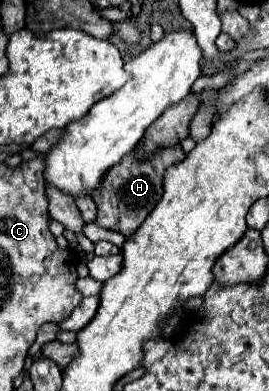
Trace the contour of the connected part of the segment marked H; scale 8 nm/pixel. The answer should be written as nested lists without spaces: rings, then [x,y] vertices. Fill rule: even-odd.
[[[171,144],[169,148],[159,148],[153,154],[153,168],[151,168],[149,160],[139,158],[139,146],[135,148],[135,152],[125,154],[123,160],[119,164],[115,164],[103,176],[103,182],[95,190],[91,190],[91,196],[97,204],[95,224],[105,230],[115,230],[115,232],[121,232],[123,236],[131,236],[131,232],[135,232],[143,224],[143,220],[149,216],[149,212],[159,202],[159,198],[163,194],[161,180],[163,180],[165,168],[183,158],[185,158],[185,152],[183,152],[181,144]]]

